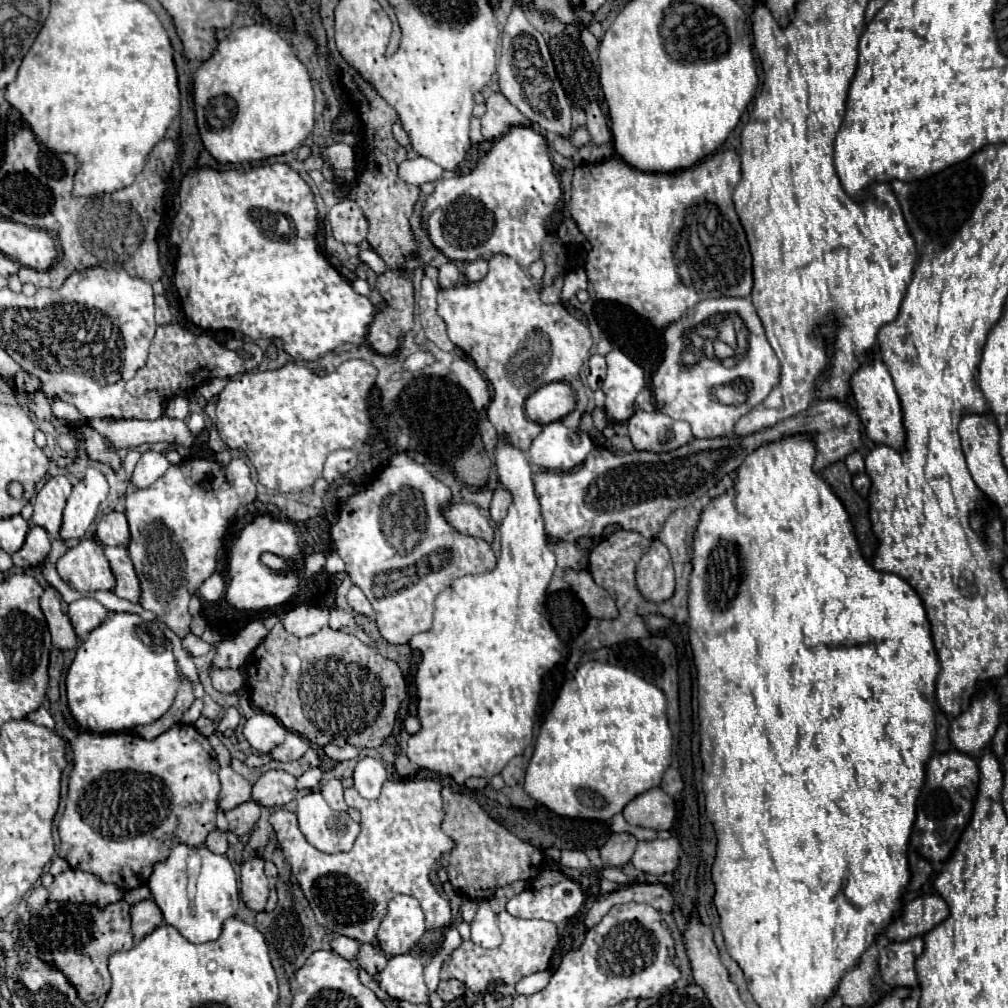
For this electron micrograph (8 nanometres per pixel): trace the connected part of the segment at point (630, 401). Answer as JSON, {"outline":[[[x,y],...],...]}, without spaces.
{"outline":[[[619,348],[607,354],[607,378],[601,384],[605,392],[605,414],[611,422],[625,422],[633,416],[637,394],[645,388],[645,372]]]}

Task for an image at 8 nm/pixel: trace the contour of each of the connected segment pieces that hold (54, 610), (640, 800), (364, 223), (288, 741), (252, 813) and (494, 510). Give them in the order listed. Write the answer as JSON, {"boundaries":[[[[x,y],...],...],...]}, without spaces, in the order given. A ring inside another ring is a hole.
{"boundaries":[[[[47,586],[41,596],[41,608],[49,624],[49,632],[53,636],[53,646],[59,650],[75,650],[77,648],[77,634],[73,632],[71,620],[67,616],[67,604],[63,602],[61,594]]],[[[651,788],[649,792],[633,798],[623,808],[623,816],[631,826],[651,828],[655,832],[671,830],[675,820],[675,802],[661,788]]],[[[343,200],[329,212],[333,236],[343,244],[361,244],[369,232],[369,220],[355,200]]],[[[287,732],[287,738],[285,738],[285,744],[277,746],[273,752],[271,752],[271,758],[275,760],[281,760],[281,762],[291,762],[291,760],[299,760],[305,752],[307,752],[309,744],[299,736],[299,734],[293,734],[293,732]]],[[[255,800],[243,802],[243,804],[227,810],[225,816],[227,816],[227,822],[229,822],[229,832],[233,832],[237,836],[247,834],[257,824],[259,814],[261,814],[261,806]]],[[[497,488],[495,492],[493,492],[493,500],[491,500],[491,518],[499,524],[505,516],[507,516],[507,510],[509,510],[509,506],[511,506],[511,502],[513,502],[513,496],[511,496],[511,492],[509,490],[505,490],[505,488]]]]}

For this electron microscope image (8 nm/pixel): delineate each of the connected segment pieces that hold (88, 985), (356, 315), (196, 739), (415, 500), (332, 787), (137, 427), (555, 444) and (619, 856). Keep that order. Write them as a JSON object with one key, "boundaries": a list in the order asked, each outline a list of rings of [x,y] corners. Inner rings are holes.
{"boundaries":[[[[47,900],[39,914],[31,914],[27,924],[23,920],[17,920],[15,938],[23,950],[63,972],[83,1002],[99,1000],[101,996],[107,996],[111,988],[107,958],[117,950],[133,948],[129,908],[131,906],[125,900],[113,902],[105,908],[99,908],[95,904]]],[[[281,162],[251,166],[251,176],[229,176],[229,172],[213,170],[209,166],[191,168],[185,174],[183,182],[181,182],[179,200],[181,200],[181,208],[179,208],[179,212],[175,214],[175,218],[171,222],[171,242],[175,242],[175,246],[177,246],[177,262],[175,262],[173,282],[177,286],[183,311],[190,323],[203,328],[203,330],[213,330],[213,332],[215,330],[241,332],[241,334],[245,334],[245,336],[249,336],[253,340],[279,338],[279,340],[283,340],[285,352],[297,362],[301,362],[301,360],[317,360],[323,354],[335,350],[343,342],[351,342],[355,346],[361,346],[365,342],[369,324],[371,324],[371,320],[375,316],[375,306],[371,304],[369,298],[355,294],[351,284],[317,252],[317,242],[315,242],[317,202],[315,202],[315,196],[313,196],[309,184],[295,170],[291,170],[287,164],[281,164]]],[[[175,724],[173,728],[169,728],[167,732],[159,734],[153,740],[145,740],[137,734],[129,734],[129,732],[115,732],[115,734],[93,734],[93,732],[83,732],[79,734],[73,742],[73,754],[75,754],[75,764],[73,770],[69,774],[69,798],[67,798],[67,806],[65,812],[61,816],[59,822],[59,832],[61,832],[61,858],[65,858],[69,862],[71,868],[83,870],[83,872],[91,872],[95,876],[99,876],[105,882],[117,884],[123,890],[131,890],[137,888],[141,884],[147,884],[151,872],[153,872],[153,864],[157,860],[165,860],[165,856],[169,856],[169,850],[181,842],[185,844],[203,844],[205,836],[215,828],[215,812],[217,812],[217,794],[219,794],[219,762],[217,762],[217,754],[211,748],[209,740],[205,736],[201,736],[195,726],[189,724]]],[[[397,454],[375,482],[341,504],[339,520],[331,528],[333,552],[343,558],[353,584],[365,592],[375,610],[377,628],[391,644],[407,644],[413,634],[431,628],[433,600],[449,582],[465,574],[481,574],[495,568],[495,554],[489,542],[459,534],[447,524],[441,510],[449,502],[451,490],[443,482],[409,456]]],[[[329,780],[329,782],[325,782],[323,784],[323,788],[321,788],[321,794],[323,794],[323,798],[327,800],[327,804],[333,808],[333,810],[347,810],[349,806],[345,804],[345,800],[343,800],[343,786],[341,786],[341,782],[339,780]]],[[[161,416],[153,422],[145,420],[89,420],[93,428],[99,432],[105,432],[117,448],[135,448],[141,444],[179,444],[185,448],[195,446],[195,436],[187,428],[183,420],[171,420],[167,416]]],[[[551,422],[533,440],[529,448],[529,460],[539,468],[565,472],[581,464],[591,448],[593,442],[585,432],[577,432],[577,438],[571,440],[567,426],[561,422]]],[[[625,832],[625,834],[611,834],[599,852],[601,852],[601,858],[605,864],[623,866],[631,860],[635,848],[637,848],[635,836]]]]}

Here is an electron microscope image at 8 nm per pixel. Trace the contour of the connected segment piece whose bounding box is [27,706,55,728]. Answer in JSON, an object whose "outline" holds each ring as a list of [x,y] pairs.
{"outline":[[[43,706],[37,708],[35,712],[31,712],[27,718],[29,718],[31,722],[35,722],[35,724],[41,724],[41,726],[47,726],[47,728],[55,728],[55,722],[53,722],[51,714],[49,714]]]}

